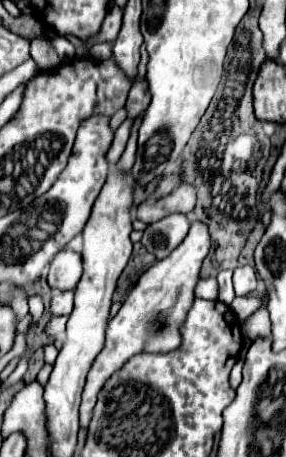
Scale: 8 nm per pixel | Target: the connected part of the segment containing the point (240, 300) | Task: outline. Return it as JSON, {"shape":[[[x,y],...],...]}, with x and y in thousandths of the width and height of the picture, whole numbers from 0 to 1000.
{"shape":[[[822,650],[815,663],[808,663],[808,676],[822,681],[822,689],[829,689],[836,698],[857,698],[857,694],[871,694],[885,681],[899,681],[906,667],[913,667],[913,659],[892,654],[892,650]]]}

